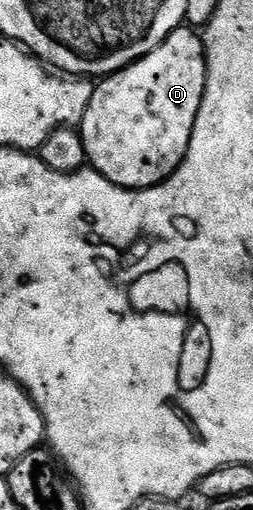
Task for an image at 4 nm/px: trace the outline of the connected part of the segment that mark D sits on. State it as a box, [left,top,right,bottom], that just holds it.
[80,26,206,188]

